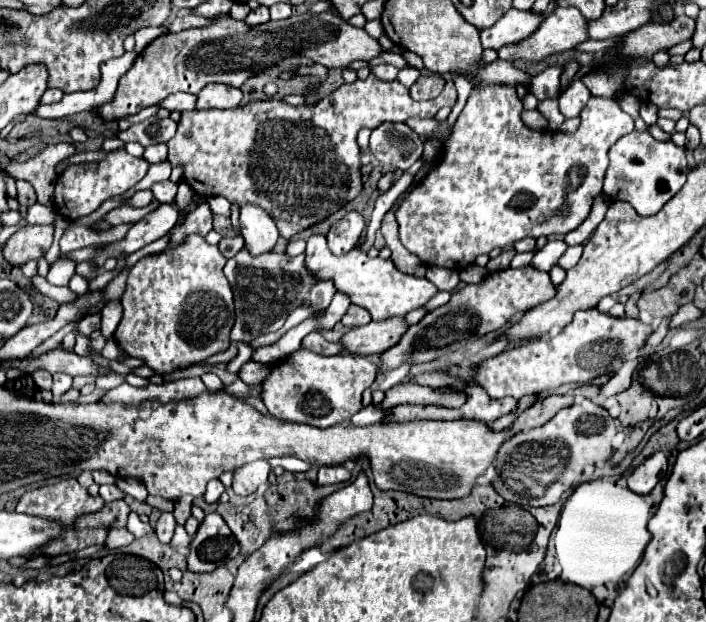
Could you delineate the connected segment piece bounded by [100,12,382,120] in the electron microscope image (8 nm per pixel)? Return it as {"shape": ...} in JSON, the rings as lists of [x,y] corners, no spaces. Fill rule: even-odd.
{"shape":[[[230,12],[216,14],[204,28],[188,28],[178,34],[162,34],[146,46],[132,68],[120,78],[112,102],[100,106],[104,120],[120,120],[136,114],[142,108],[162,102],[168,94],[190,92],[198,94],[204,86],[222,82],[242,86],[254,74],[276,66],[280,60],[302,56],[326,68],[346,68],[354,60],[372,60],[382,52],[378,40],[370,38],[362,28],[354,28],[344,18],[332,12],[304,12],[286,20],[270,20],[258,26],[248,26],[244,20],[232,18]]]}

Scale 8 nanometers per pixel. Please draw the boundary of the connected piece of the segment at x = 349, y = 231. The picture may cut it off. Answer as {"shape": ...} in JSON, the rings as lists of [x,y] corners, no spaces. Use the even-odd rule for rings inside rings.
{"shape":[[[356,210],[348,212],[340,222],[336,222],[326,236],[328,238],[328,248],[332,250],[332,254],[342,256],[342,254],[350,252],[354,248],[356,240],[360,238],[362,228],[364,228],[364,218]]]}

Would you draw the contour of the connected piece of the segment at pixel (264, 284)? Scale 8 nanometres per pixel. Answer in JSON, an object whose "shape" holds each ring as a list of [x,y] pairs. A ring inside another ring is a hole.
{"shape":[[[240,250],[224,266],[224,274],[232,286],[236,302],[236,324],[232,328],[232,342],[252,342],[262,334],[276,332],[284,326],[290,312],[304,304],[306,294],[318,282],[312,272],[308,272],[304,254],[288,256],[278,252],[268,252],[264,256],[248,256]]]}

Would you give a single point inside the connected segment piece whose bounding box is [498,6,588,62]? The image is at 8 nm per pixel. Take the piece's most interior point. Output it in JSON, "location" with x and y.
{"location":[564,28]}

